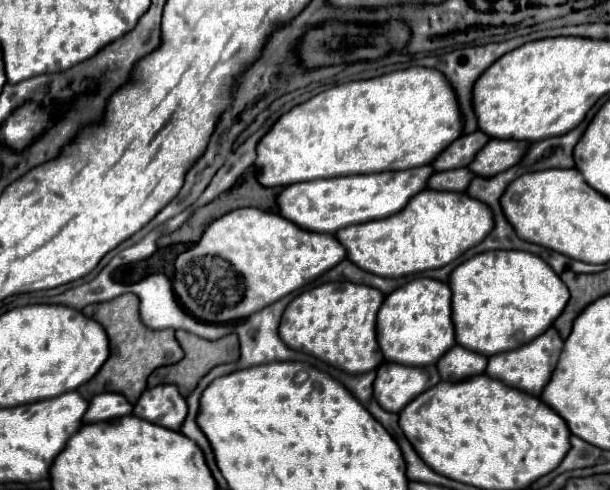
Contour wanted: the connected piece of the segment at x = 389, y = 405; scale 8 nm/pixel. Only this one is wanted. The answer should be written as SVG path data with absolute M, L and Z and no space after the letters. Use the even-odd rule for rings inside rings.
M383 363L377 369L373 395L385 411L399 413L409 401L439 381L441 377L435 365L407 367L399 363Z

